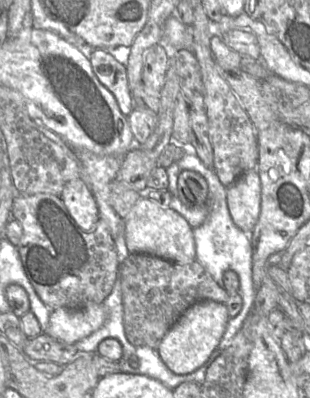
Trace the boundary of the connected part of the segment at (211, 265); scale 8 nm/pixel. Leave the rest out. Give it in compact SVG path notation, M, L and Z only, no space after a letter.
M188 150L177 163L173 163L166 168L168 174L168 188L172 196L178 194L178 176L182 170L192 170L202 175L209 187L209 196L206 206L208 215L204 223L193 228L195 240L196 261L198 261L213 277L215 282L223 287L223 273L226 270L233 270L239 278L239 289L237 294L242 298L242 308L240 312L228 319L225 332L218 344L217 350L224 351L241 328L245 317L248 315L253 302L255 300L256 289L254 288L252 279L252 245L250 233L246 233L238 228L233 222L228 205L227 205L227 189L221 187L220 180L214 169L210 169L204 165L194 150Z

